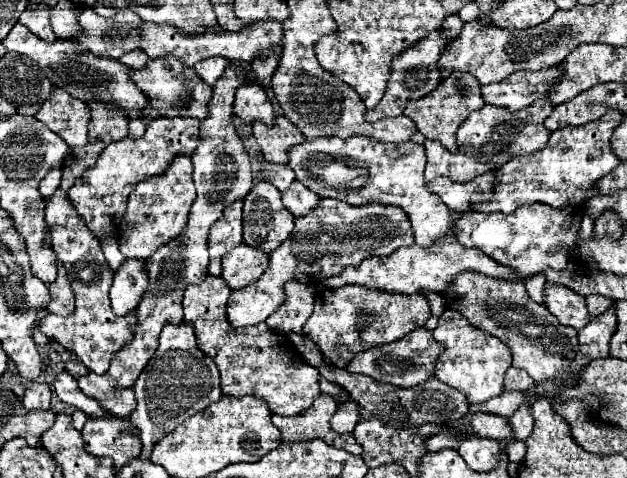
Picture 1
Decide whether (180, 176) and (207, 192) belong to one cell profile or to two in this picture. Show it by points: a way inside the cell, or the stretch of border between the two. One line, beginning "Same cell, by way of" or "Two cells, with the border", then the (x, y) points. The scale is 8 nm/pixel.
Two cells, with the border (154, 253), (160, 249), (160, 246), (171, 241), (172, 238), (179, 237), (180, 232), (186, 227), (188, 214), (197, 196), (193, 181), (191, 155)

